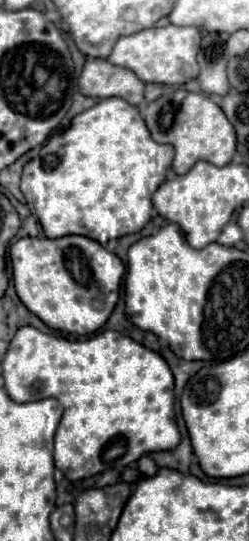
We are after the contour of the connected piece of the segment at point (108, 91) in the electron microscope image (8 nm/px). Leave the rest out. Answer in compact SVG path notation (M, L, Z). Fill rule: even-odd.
M95 60L83 66L79 88L91 98L123 98L131 106L141 106L145 102L145 84L137 80L127 68L117 68L107 60Z

